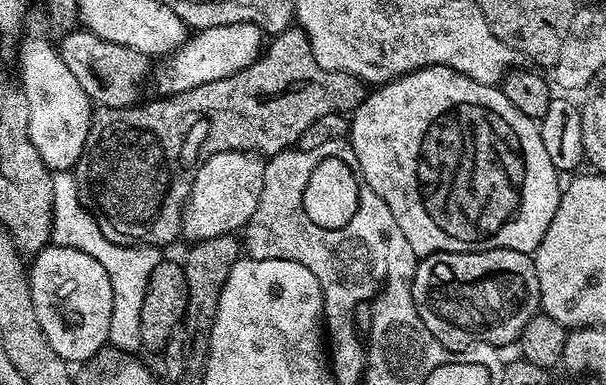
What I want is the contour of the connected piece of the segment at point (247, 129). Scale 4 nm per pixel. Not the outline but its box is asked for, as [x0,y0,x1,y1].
[72,28,367,248]

